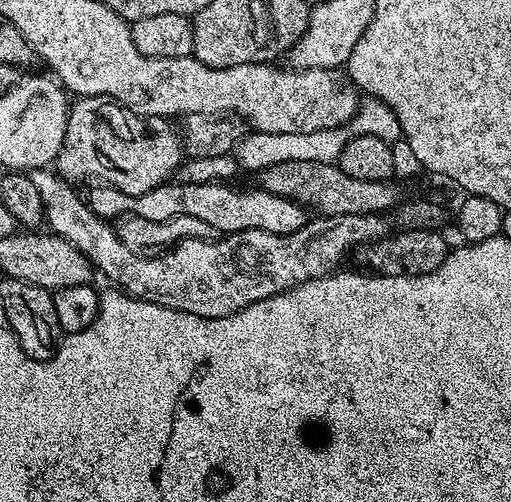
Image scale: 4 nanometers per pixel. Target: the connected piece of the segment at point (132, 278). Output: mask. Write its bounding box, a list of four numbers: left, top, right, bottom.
[30,168,387,317]

